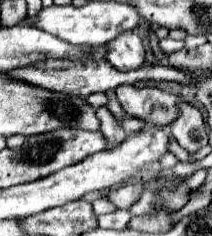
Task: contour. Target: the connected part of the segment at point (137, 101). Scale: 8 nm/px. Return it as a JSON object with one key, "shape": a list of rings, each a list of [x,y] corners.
{"shape":[[[119,86],[115,92],[127,116],[137,116],[161,126],[167,126],[177,118],[175,106],[180,102],[180,96],[155,87]]]}

